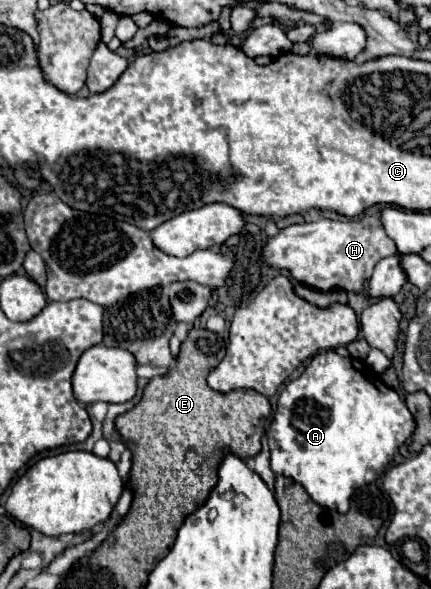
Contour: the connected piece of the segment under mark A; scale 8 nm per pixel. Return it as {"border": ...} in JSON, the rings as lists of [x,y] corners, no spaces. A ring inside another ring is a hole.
{"border":[[[333,350],[321,352],[311,360],[305,372],[291,380],[279,394],[277,412],[267,434],[271,470],[299,482],[319,506],[345,514],[351,494],[387,472],[399,446],[413,434],[413,428],[413,416],[405,402],[393,388],[381,382],[377,372],[357,358],[343,358]]]}

